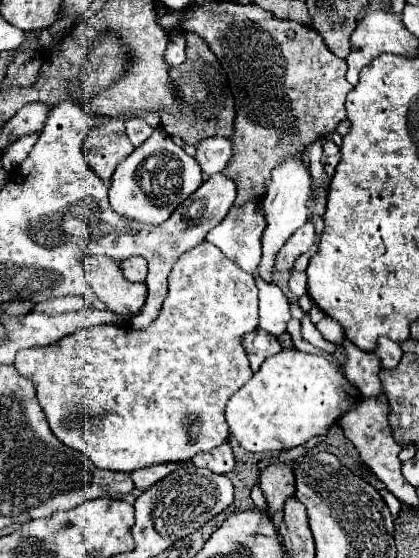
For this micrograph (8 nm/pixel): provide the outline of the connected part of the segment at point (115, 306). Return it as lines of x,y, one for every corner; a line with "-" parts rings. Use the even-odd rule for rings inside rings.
86,256
84,266
88,284
98,300
106,304
106,310
114,312
116,316
132,318
146,304
146,284
132,284
124,280
120,266
114,260

